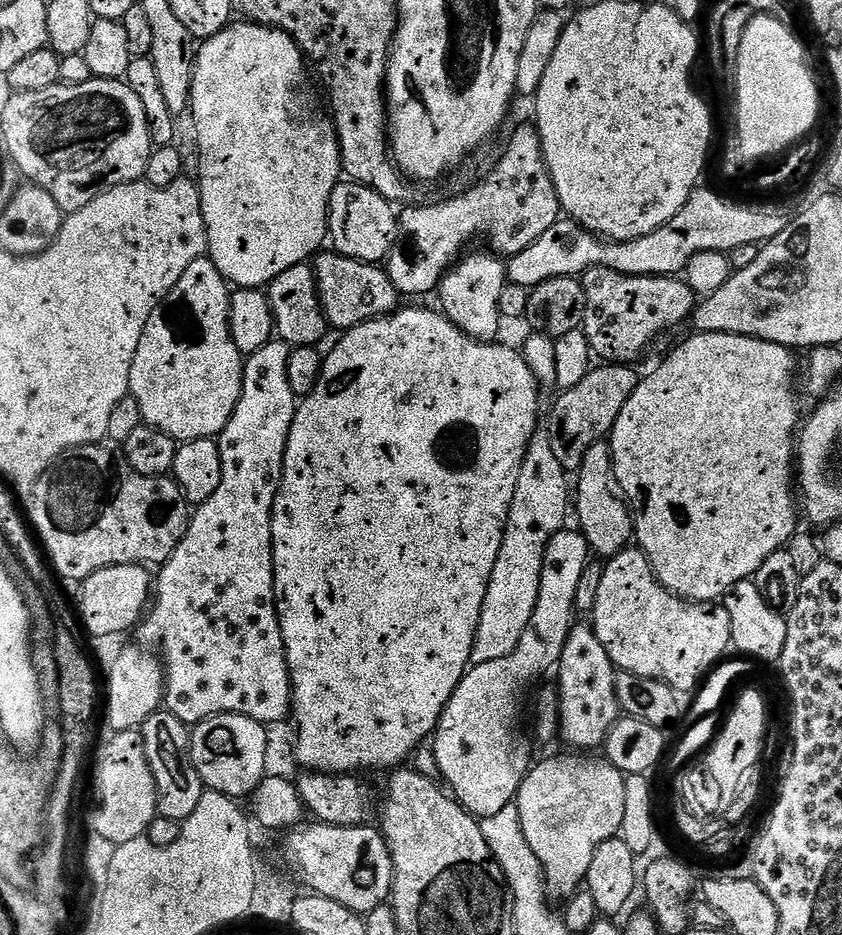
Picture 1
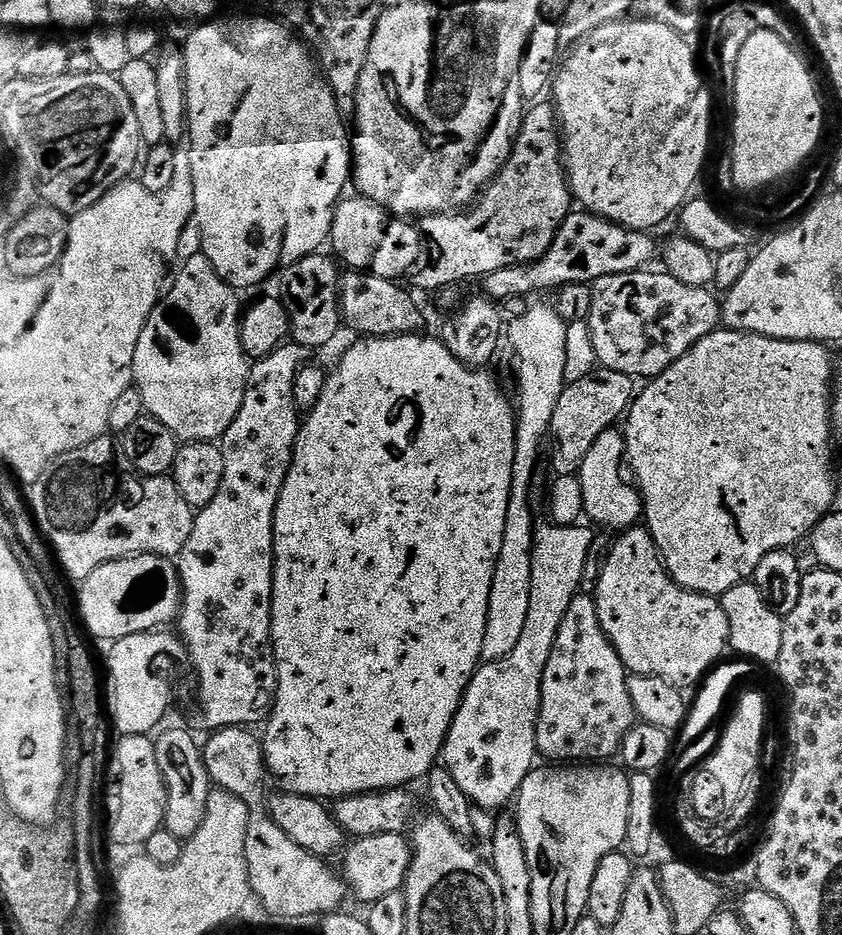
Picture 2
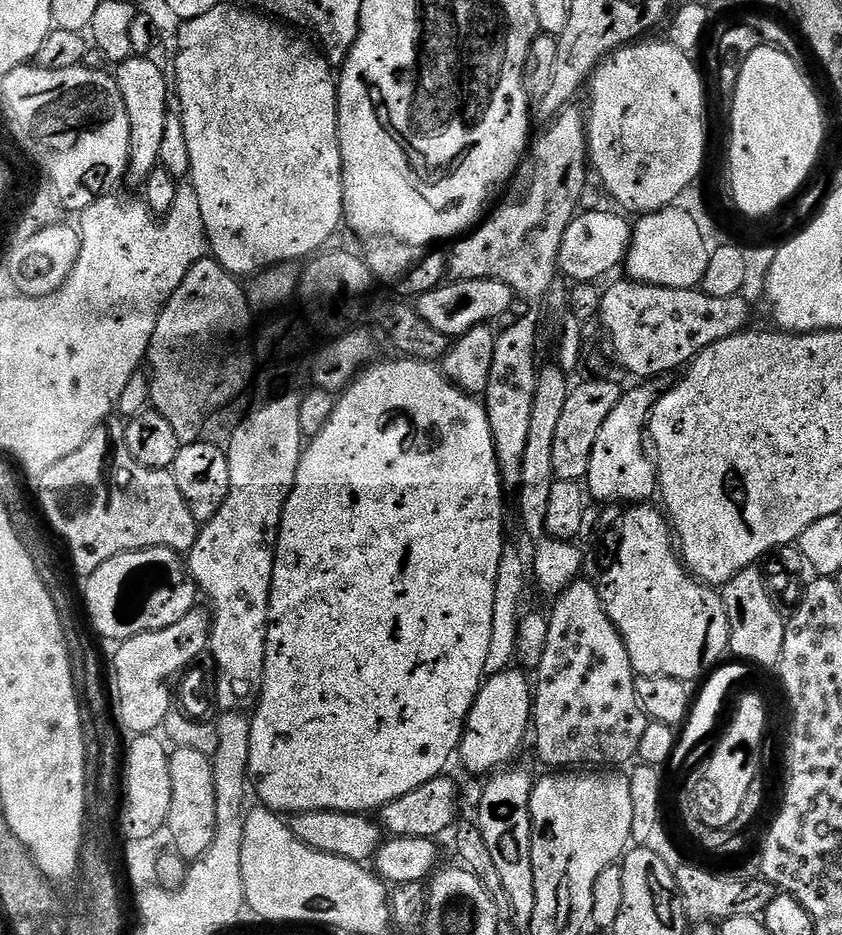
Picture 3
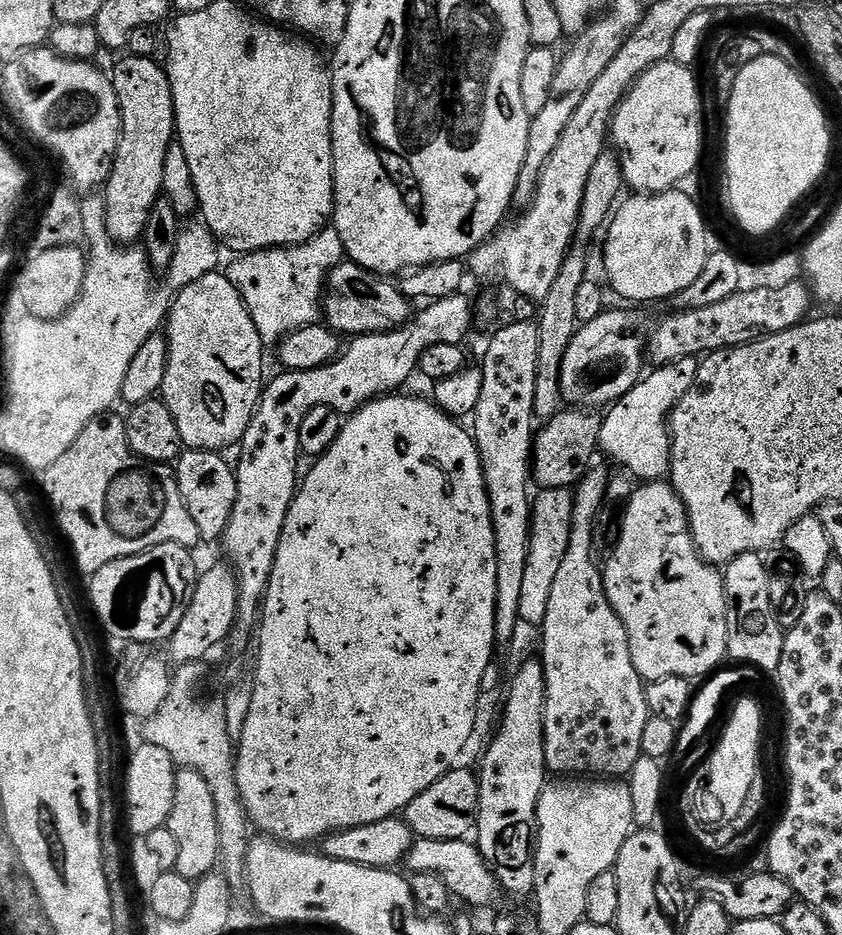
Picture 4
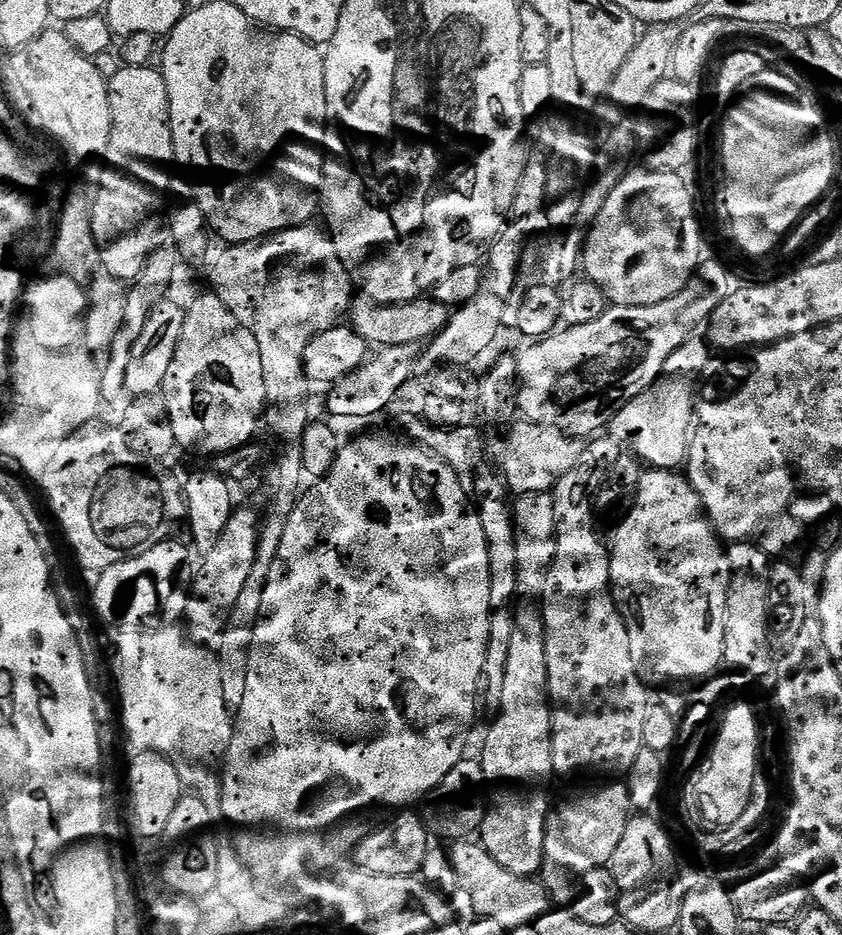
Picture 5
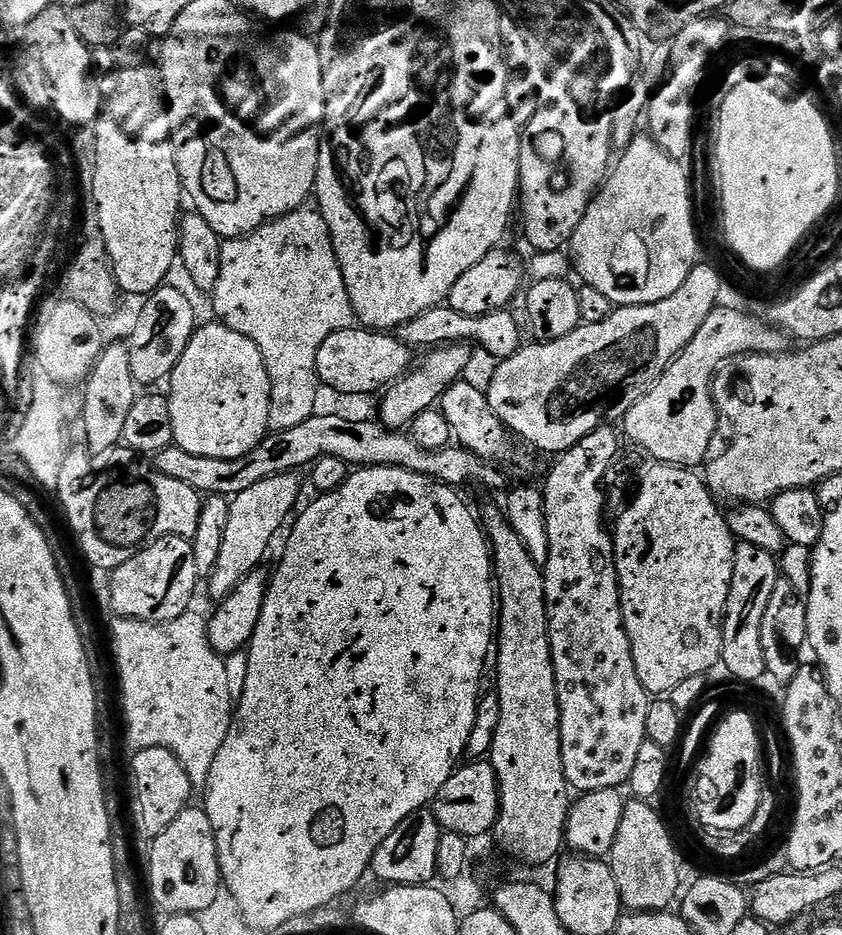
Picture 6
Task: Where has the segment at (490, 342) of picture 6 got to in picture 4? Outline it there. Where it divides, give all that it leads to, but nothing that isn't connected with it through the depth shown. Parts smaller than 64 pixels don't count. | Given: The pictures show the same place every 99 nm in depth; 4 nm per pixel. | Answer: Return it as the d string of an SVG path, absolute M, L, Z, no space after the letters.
M340 263L329 273L324 284L323 323L344 338L392 332L396 328L403 328L414 315L414 304L392 283L391 279L367 272L357 264Z

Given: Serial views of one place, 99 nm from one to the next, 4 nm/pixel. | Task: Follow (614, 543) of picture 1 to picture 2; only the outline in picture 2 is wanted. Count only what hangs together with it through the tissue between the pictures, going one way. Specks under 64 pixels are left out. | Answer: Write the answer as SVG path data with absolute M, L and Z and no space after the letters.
M610 427L596 437L578 473L585 502L584 516L588 520L592 519L591 523L597 529L613 528L616 534L637 527L644 515L644 500L640 497L640 489L632 482L624 484L620 477L620 463L623 465L625 460L624 437L615 427Z

